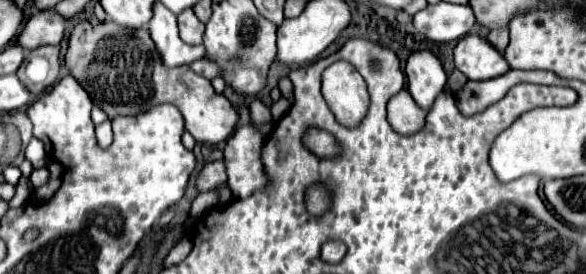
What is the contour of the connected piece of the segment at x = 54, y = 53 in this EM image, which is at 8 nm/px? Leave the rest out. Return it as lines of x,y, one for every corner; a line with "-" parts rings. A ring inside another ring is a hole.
40,46
28,52
28,58
22,63
16,76
32,92
32,96
40,96
46,88
50,88
60,74
62,58
58,46

